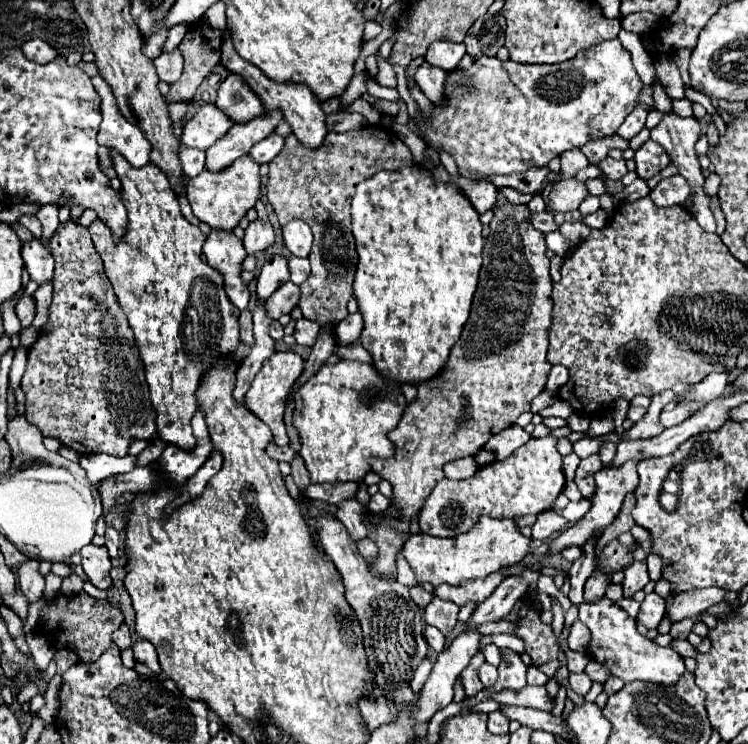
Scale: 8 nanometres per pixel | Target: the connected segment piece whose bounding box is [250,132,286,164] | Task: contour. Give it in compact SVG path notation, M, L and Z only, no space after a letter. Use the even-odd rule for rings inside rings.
M270 134L266 136L264 140L260 140L252 150L250 150L250 156L258 162L258 164L264 164L264 162L270 162L282 148L284 148L284 136L280 134Z

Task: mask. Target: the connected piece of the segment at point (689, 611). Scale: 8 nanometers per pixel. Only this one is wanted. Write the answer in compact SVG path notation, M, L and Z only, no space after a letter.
M694 588L688 592L676 594L674 604L668 608L668 618L672 622L676 622L676 620L696 616L702 610L722 602L726 598L726 594L728 594L728 590L720 590L720 588Z

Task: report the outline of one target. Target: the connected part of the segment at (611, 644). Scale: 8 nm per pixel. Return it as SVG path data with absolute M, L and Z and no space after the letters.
M602 596L594 602L584 600L580 604L580 622L590 628L592 640L588 646L588 658L604 664L612 676L620 678L624 684L632 684L636 680L652 682L652 684L676 684L684 674L684 658L674 652L670 646L658 646L654 640L642 636L636 628L636 620L626 614L616 602Z

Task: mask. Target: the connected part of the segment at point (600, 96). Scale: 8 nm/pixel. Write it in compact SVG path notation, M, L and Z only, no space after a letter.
M618 38L600 42L560 64L516 64L512 60L502 62L492 56L480 56L472 68L448 72L444 102L432 104L432 118L420 114L420 120L408 120L408 128L430 148L452 154L462 176L508 176L532 166L546 166L554 156L560 156L570 148L582 148L588 140L616 134L616 128L620 128L636 106L642 88L644 84L632 66L632 56Z

